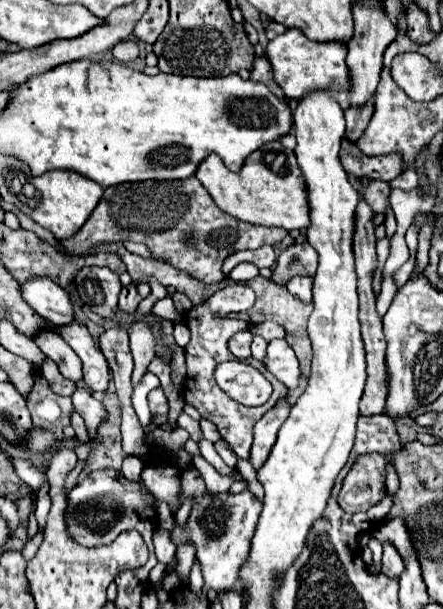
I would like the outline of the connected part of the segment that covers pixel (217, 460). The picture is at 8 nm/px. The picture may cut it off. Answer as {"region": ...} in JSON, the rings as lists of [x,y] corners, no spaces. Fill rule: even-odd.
{"region":[[[199,439],[199,451],[201,451],[201,457],[205,459],[205,461],[209,461],[221,475],[233,475],[235,473],[235,469],[229,469],[225,463],[223,463],[223,459],[217,455],[217,451],[213,449],[213,443],[211,441],[207,441],[207,439]]]}

